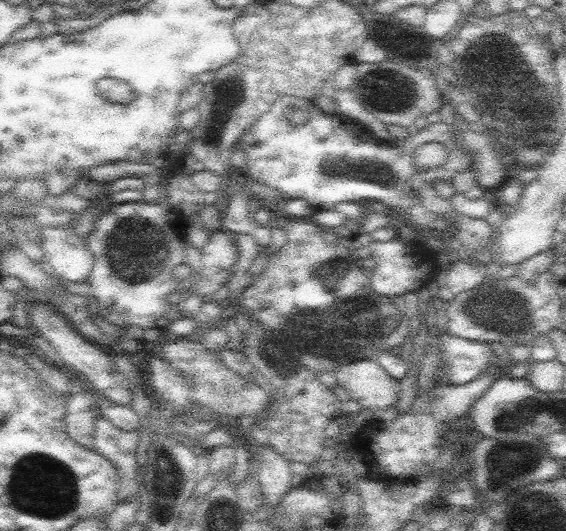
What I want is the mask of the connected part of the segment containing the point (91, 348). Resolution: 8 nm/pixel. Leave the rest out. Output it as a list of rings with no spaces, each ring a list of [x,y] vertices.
[[[32,299],[28,303],[29,323],[38,330],[40,336],[48,340],[54,346],[56,353],[64,364],[70,365],[74,371],[83,374],[94,385],[100,394],[104,394],[116,405],[132,405],[132,389],[126,375],[118,369],[113,356],[109,351],[102,349],[98,344],[88,341],[85,336],[78,332],[62,313],[55,313],[45,303]]]

